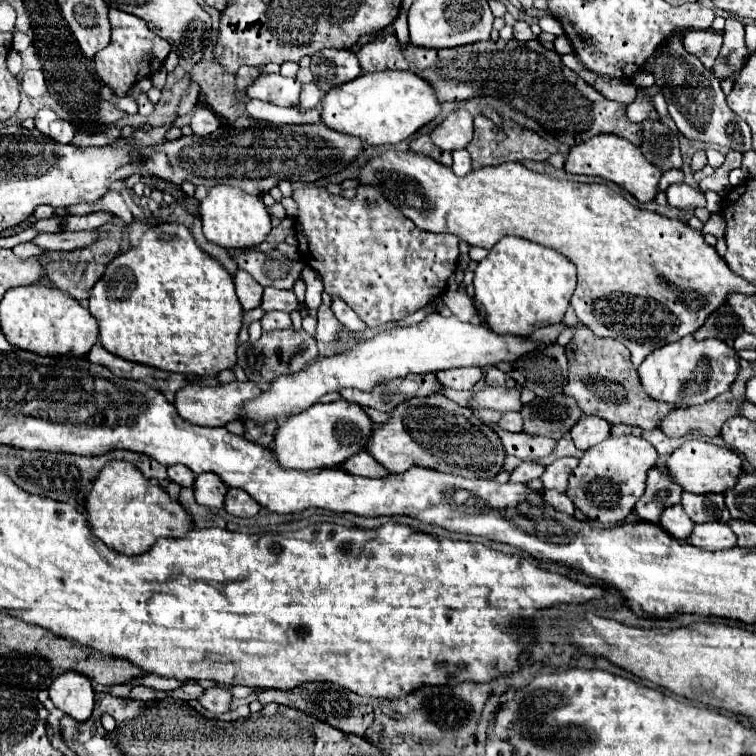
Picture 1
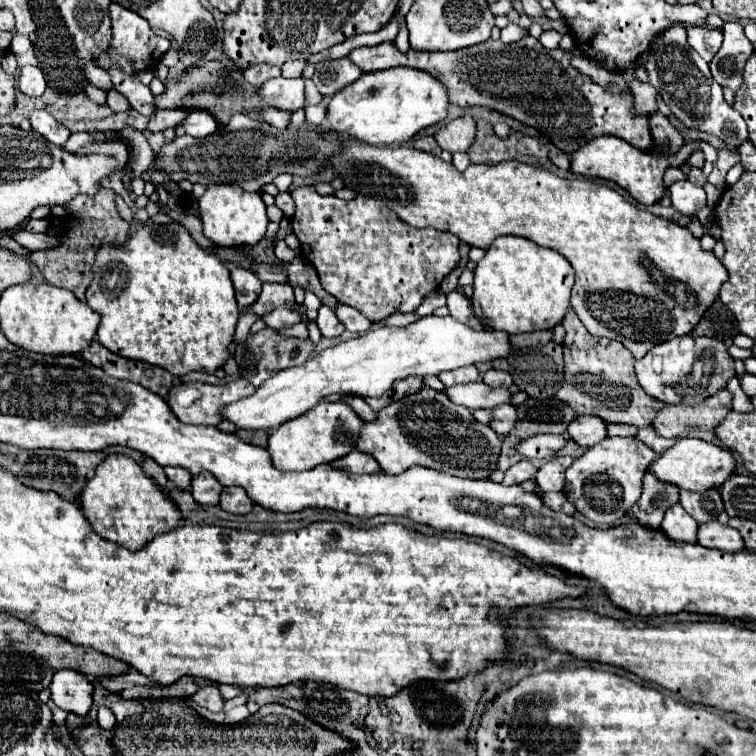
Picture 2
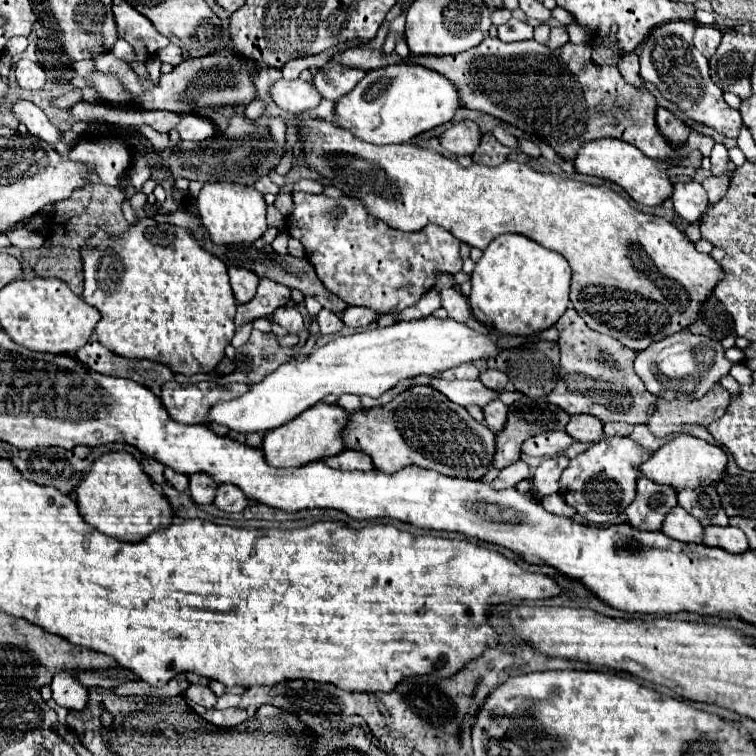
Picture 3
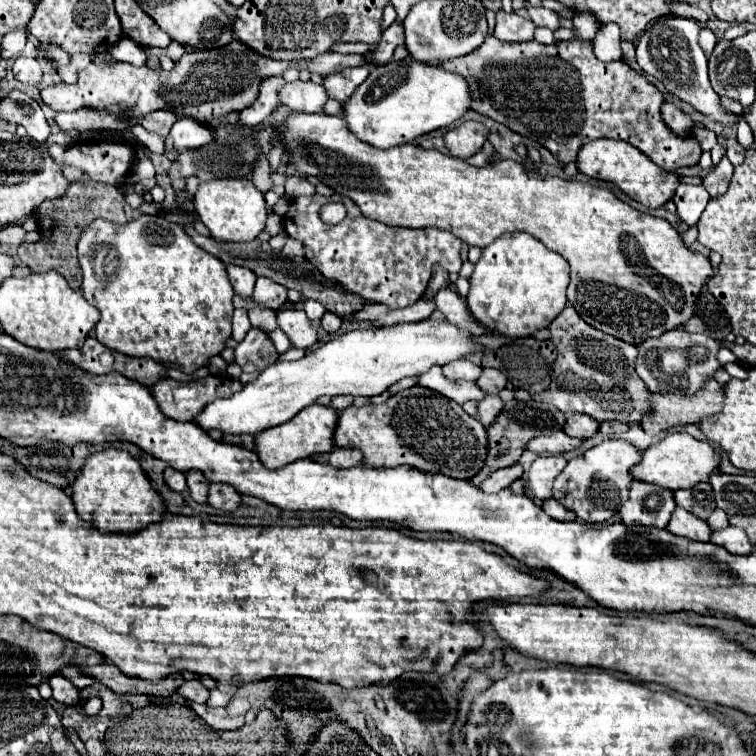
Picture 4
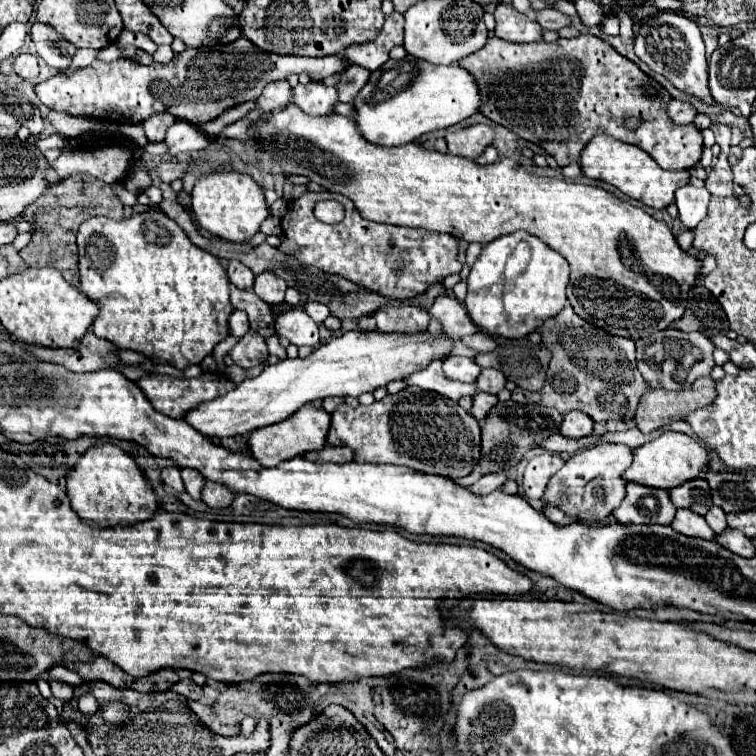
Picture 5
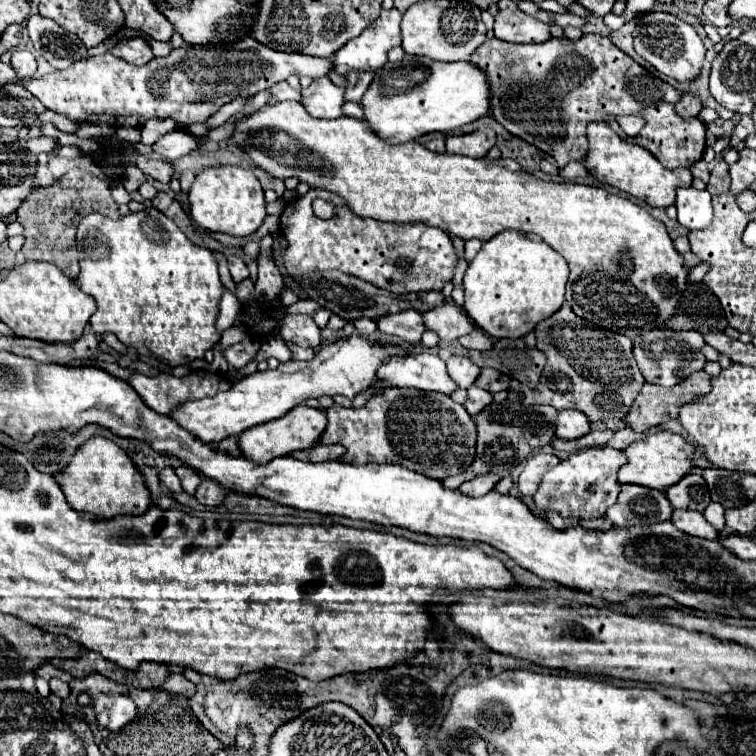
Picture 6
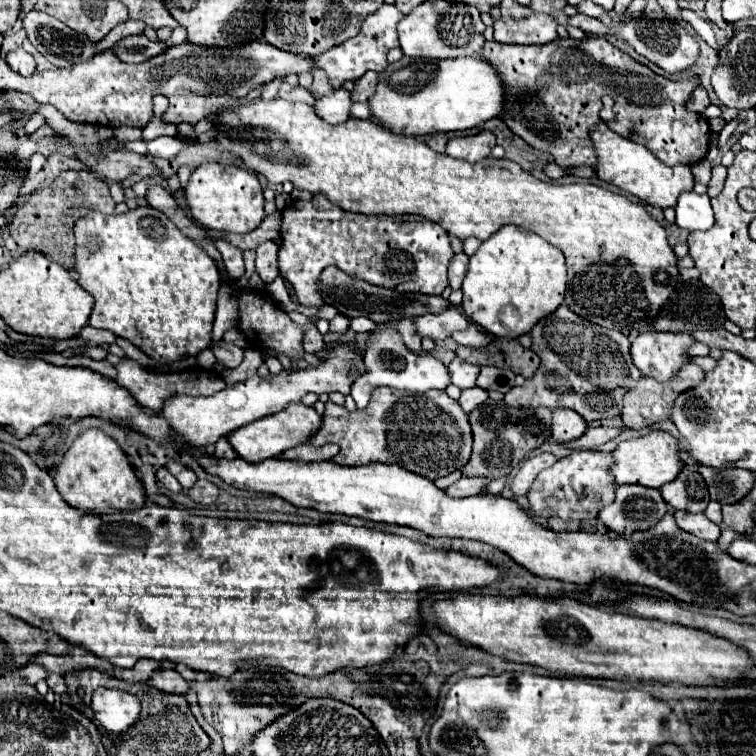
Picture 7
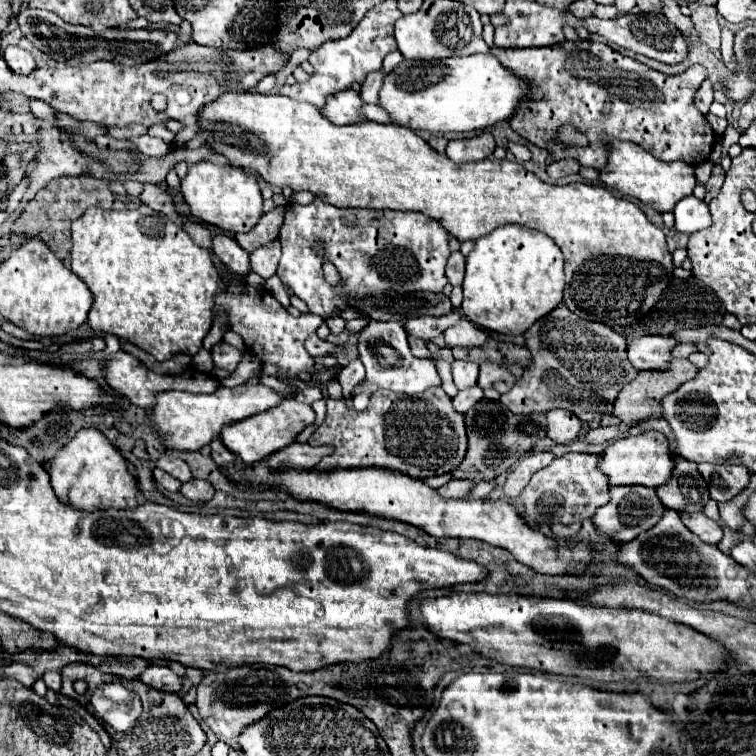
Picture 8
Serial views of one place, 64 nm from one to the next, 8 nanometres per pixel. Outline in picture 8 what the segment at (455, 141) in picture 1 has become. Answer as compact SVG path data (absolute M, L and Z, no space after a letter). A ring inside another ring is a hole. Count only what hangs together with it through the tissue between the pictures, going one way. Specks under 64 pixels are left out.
M482 132L474 138L450 140L446 146L446 154L454 162L478 162L478 160L492 156L494 148L496 148L494 136L490 132Z

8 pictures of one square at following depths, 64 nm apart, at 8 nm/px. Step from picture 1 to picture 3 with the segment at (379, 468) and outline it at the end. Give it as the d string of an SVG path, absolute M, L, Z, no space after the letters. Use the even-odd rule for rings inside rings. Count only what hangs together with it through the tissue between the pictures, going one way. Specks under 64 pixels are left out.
M344 450L338 456L326 458L322 462L326 462L330 468L340 468L340 470L362 470L362 472L374 470L372 458L364 452L358 452L358 450Z

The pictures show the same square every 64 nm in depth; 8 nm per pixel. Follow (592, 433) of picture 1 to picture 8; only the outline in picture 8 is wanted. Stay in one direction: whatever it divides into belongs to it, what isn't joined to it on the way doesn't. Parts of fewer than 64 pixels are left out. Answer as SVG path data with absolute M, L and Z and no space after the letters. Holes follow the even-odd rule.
M550 410L548 414L548 436L558 444L576 440L582 432L582 422L568 410Z

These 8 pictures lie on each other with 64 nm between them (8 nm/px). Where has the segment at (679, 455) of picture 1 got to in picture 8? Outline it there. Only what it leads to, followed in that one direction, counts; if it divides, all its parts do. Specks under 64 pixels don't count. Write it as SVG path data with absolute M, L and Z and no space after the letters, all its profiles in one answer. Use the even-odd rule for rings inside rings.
M648 430L640 436L628 436L612 442L600 460L600 470L610 478L610 486L620 484L640 484L648 488L658 488L670 480L674 470L674 460L670 452L670 442L662 432Z

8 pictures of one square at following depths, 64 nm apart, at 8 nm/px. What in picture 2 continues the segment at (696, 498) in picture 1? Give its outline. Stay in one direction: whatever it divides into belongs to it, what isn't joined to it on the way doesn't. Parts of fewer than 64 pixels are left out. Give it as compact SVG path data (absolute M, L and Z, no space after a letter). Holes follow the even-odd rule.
M716 488L704 490L704 492L680 492L680 504L682 508L696 520L696 522L708 522L716 520L718 514L724 510L720 492Z

